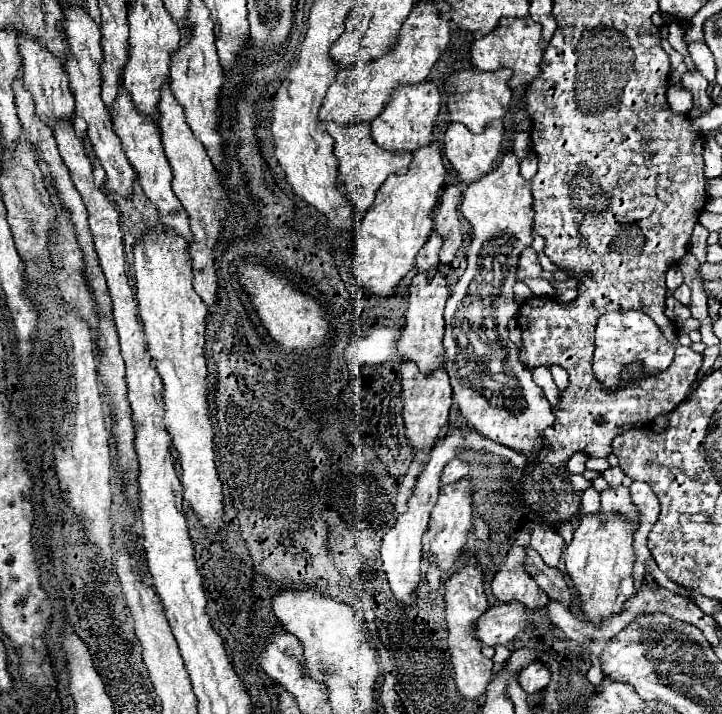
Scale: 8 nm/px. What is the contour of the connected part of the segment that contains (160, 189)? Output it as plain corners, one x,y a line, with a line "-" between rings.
120,83
120,91
116,95
116,101
112,103
112,123
114,123
114,131
122,139
122,145
124,145
128,161
138,171
140,185
142,185
144,193
158,207
160,223
164,223
166,227
172,227
174,231
178,231
186,241
192,241
192,233
190,233
190,227
188,227
188,215
186,215
184,207
180,205
178,197
174,195
172,187
170,187
170,183
172,183
172,169
170,169
170,163
168,163
168,159
164,155
164,149
162,149
160,131
158,131
156,123
150,117
142,115
134,107
132,97
128,97
128,93
126,93
122,83

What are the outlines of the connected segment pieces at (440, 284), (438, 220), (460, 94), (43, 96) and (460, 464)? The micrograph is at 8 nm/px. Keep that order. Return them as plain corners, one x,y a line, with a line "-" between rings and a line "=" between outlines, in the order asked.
436,271
432,281
426,281
426,273
418,273
410,285
410,305
406,311
406,327
398,341
398,353
404,361
412,361
424,375
446,365
442,337
444,337
444,305
448,301
448,281
=
446,187
440,199
440,205
434,209
434,233
442,237
442,249
440,249
440,263
448,265
456,257
458,249
462,247
468,227
460,217
458,205
462,197
462,187
=
466,69
456,71
444,79
446,89
446,107
448,107
448,121
456,121
466,125
472,133
482,133
492,119
502,119
510,111
512,103
512,89
508,87
508,79
512,77
510,69
498,69
492,73
=
18,35
18,49
22,57
24,83
36,101
36,115
48,125
52,125
56,119
72,119
74,117
74,97
68,89
68,75
62,69
62,61
54,57
46,47
38,43
38,39
30,35
=
448,461
448,465
444,467
444,471
442,471
442,477
440,477
440,481
442,481
442,485
448,485
448,483
456,483
456,481
460,481
460,479
464,479
466,475
468,475
468,465
464,463
464,461

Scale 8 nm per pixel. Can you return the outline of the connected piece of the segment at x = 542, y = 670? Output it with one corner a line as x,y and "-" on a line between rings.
534,661
520,671
518,683
526,693
538,693
550,683
550,671
540,661

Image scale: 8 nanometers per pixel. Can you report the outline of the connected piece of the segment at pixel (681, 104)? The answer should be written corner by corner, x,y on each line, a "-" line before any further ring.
670,79
668,81
668,103
674,113
686,115
692,109
692,95
688,91
684,91
680,81

